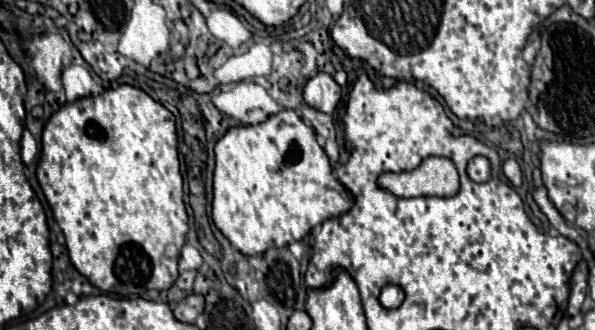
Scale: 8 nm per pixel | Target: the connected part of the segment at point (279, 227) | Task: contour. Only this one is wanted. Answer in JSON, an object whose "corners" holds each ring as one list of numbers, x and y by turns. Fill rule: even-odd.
{"corners":[[281,110,279,114,269,116,265,122,261,122,257,126,237,126,237,128,227,130,227,134,215,144,214,152,217,166,215,166,213,173,213,214,211,214,211,218,213,218,215,226,223,232,223,236,231,242,231,246,237,248,241,254,257,256,257,254,265,254,269,248,283,248,283,246,291,244,293,240,301,240,303,236,307,236,317,224,321,224,329,218,337,218,337,216,349,212,349,208,353,206,353,194,333,176,329,158,327,158,325,150,317,144,315,132,311,128,307,128,303,124,303,120,293,110]]}

